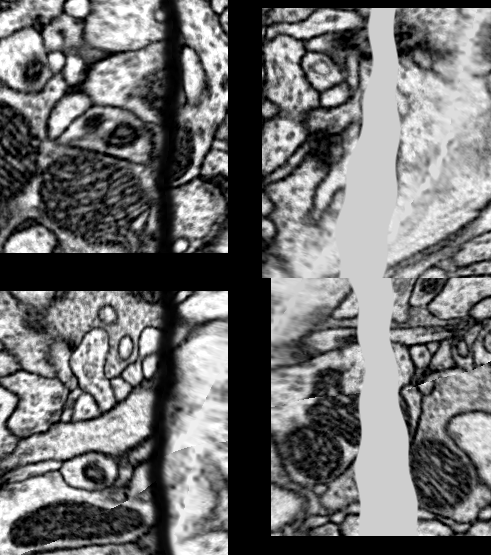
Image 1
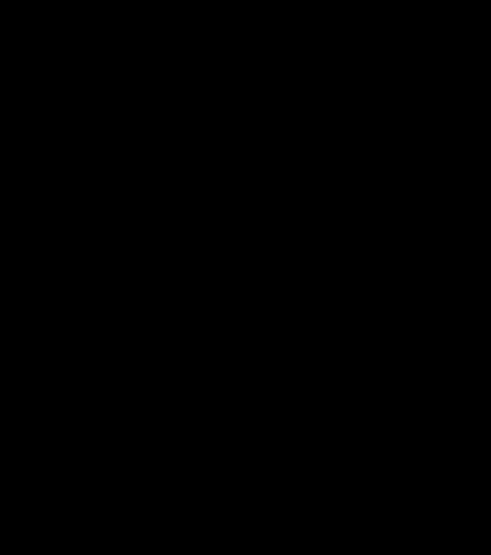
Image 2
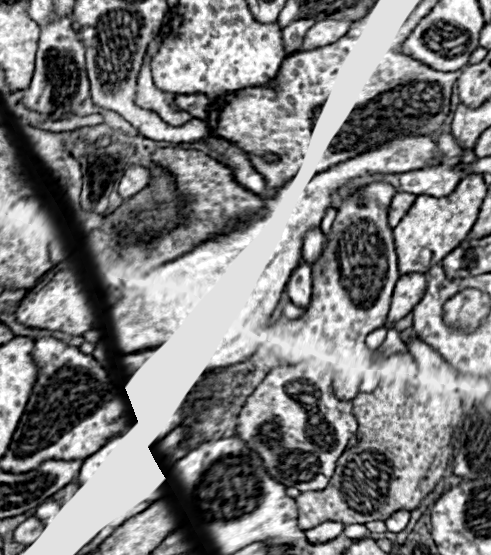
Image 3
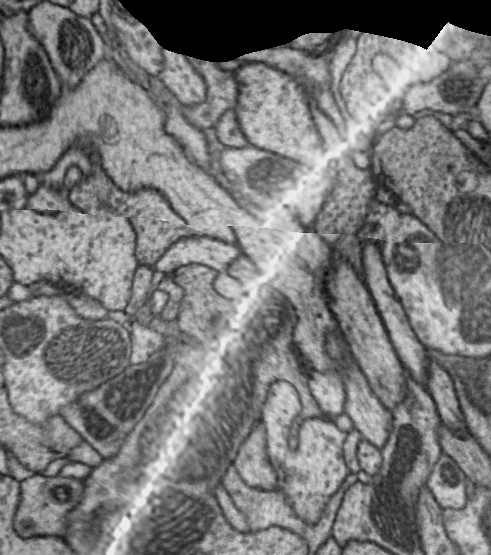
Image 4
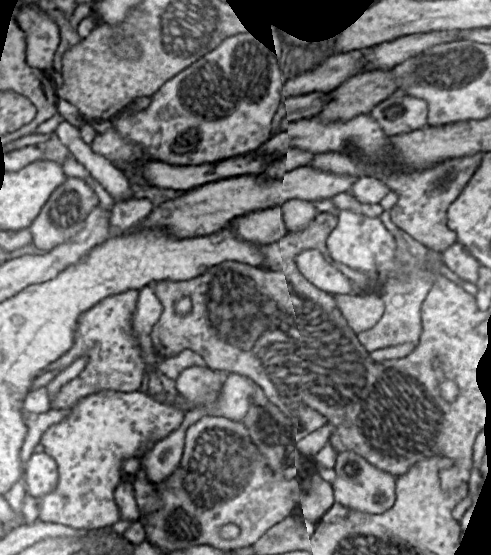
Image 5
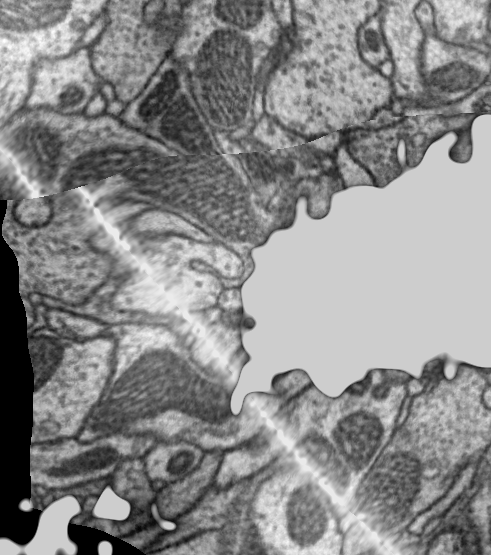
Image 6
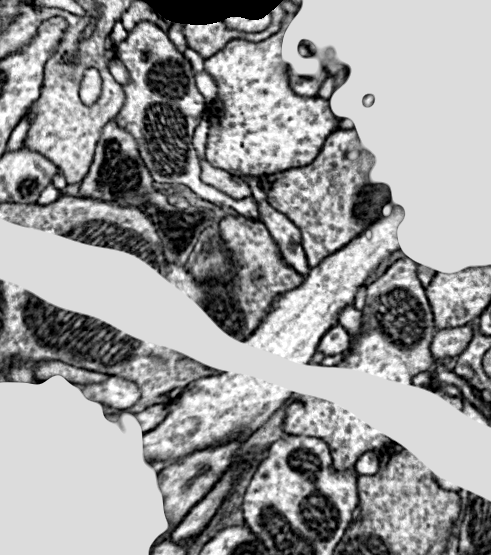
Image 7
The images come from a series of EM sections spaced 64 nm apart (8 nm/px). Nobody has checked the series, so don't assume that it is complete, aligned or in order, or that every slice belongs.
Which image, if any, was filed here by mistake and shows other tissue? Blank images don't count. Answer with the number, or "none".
none

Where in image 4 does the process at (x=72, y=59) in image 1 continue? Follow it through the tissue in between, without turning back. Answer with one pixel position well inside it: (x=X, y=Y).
(x=75, y=469)

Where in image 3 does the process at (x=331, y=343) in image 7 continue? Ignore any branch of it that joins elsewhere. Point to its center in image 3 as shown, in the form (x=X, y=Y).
(x=300, y=285)

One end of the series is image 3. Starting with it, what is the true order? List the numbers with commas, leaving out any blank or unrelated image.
3, 7, 6, 4, 5, 1

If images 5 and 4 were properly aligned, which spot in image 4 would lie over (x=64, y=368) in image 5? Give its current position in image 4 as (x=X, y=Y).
(x=109, y=198)

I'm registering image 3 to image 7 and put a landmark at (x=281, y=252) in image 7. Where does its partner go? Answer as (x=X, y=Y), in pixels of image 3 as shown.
(x=220, y=176)

